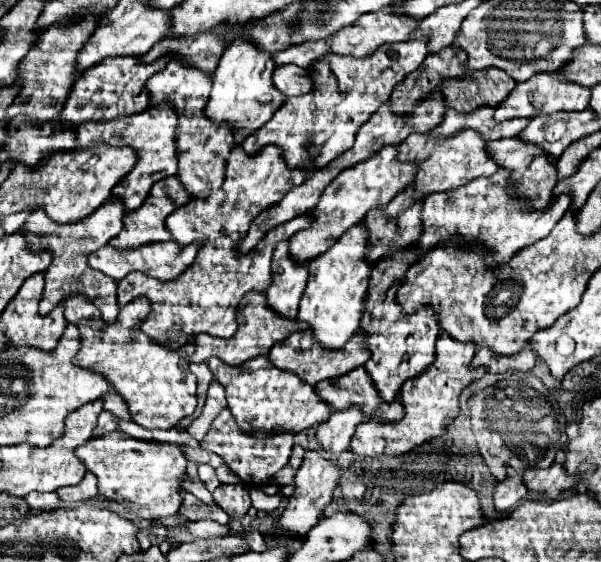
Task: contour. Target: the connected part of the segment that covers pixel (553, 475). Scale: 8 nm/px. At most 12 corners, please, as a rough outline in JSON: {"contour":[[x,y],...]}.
{"contour":[[563,464],[547,470],[529,468],[523,482],[533,492],[557,498],[573,488],[571,476]]}

